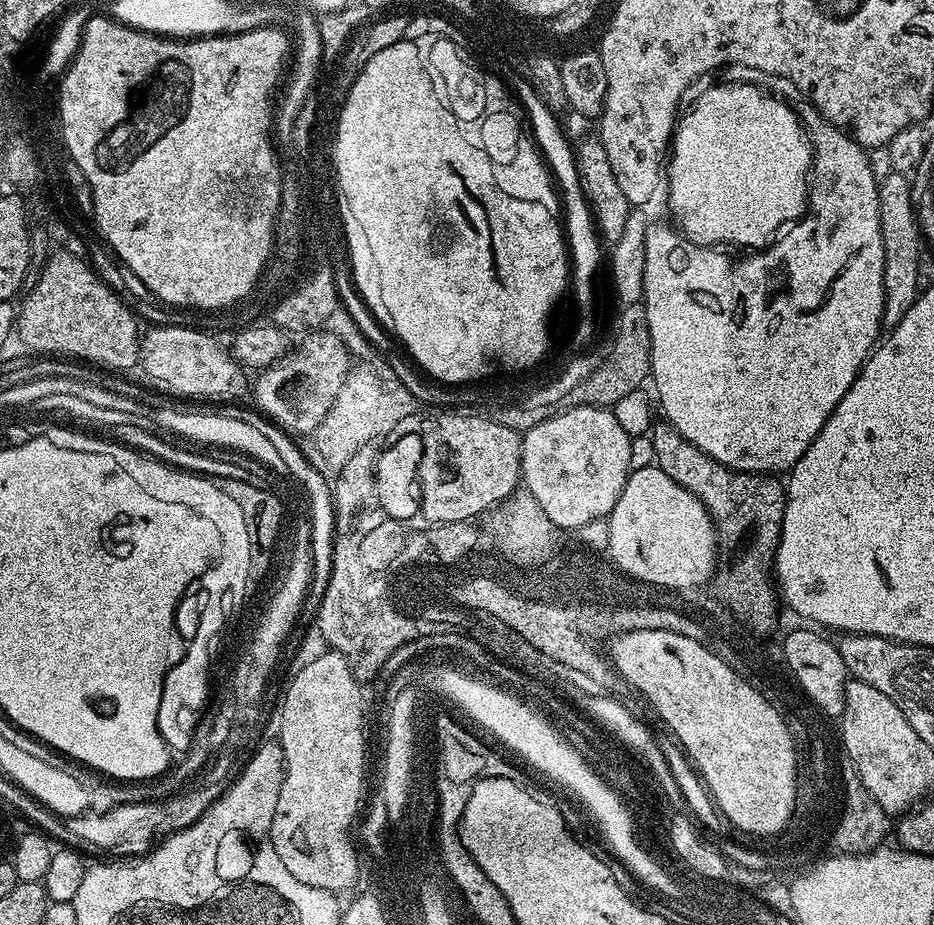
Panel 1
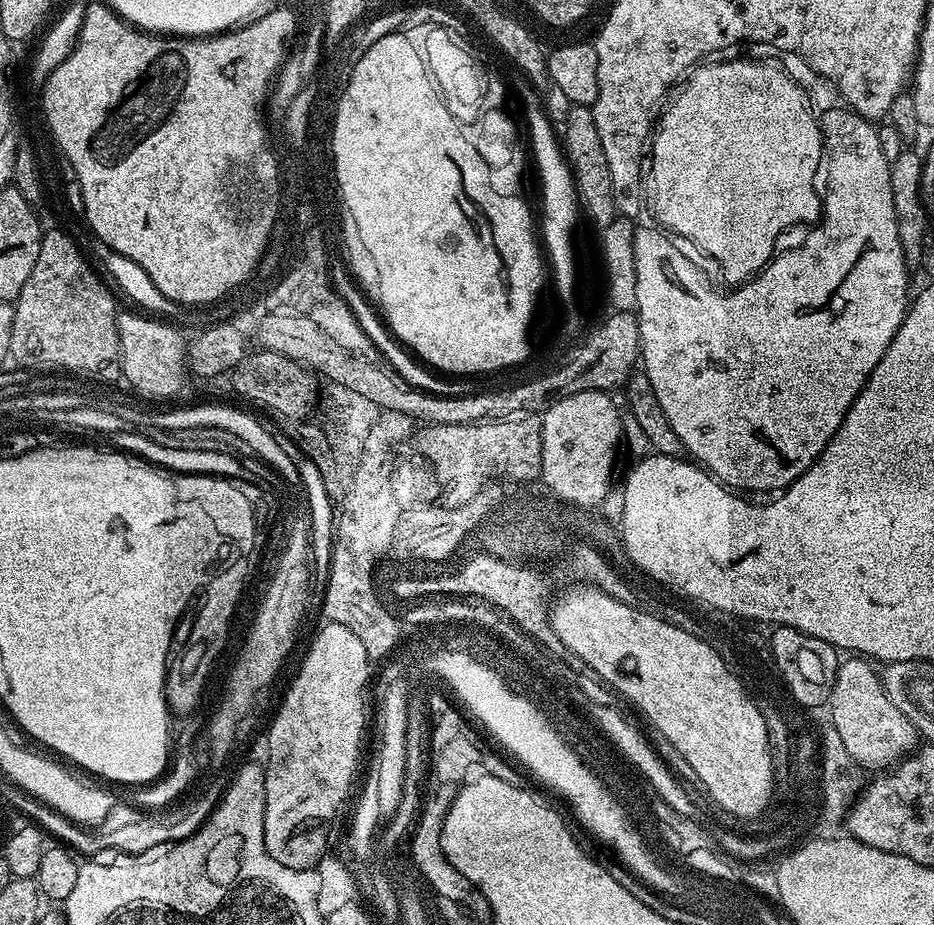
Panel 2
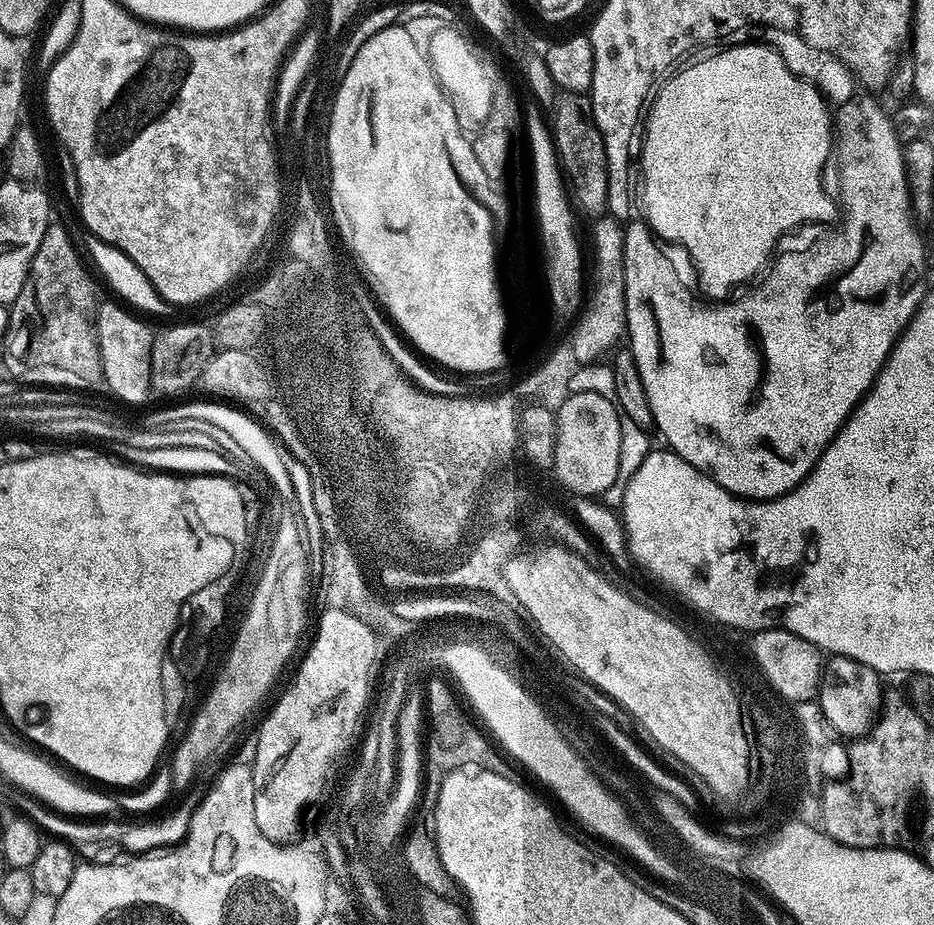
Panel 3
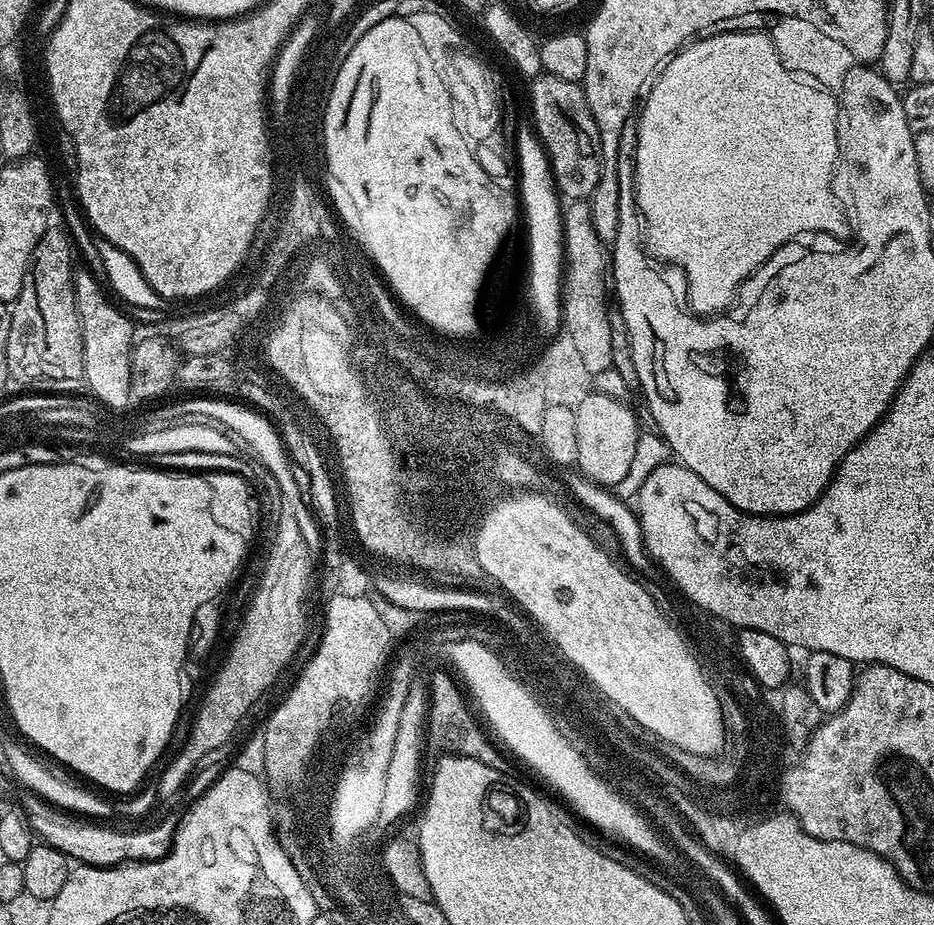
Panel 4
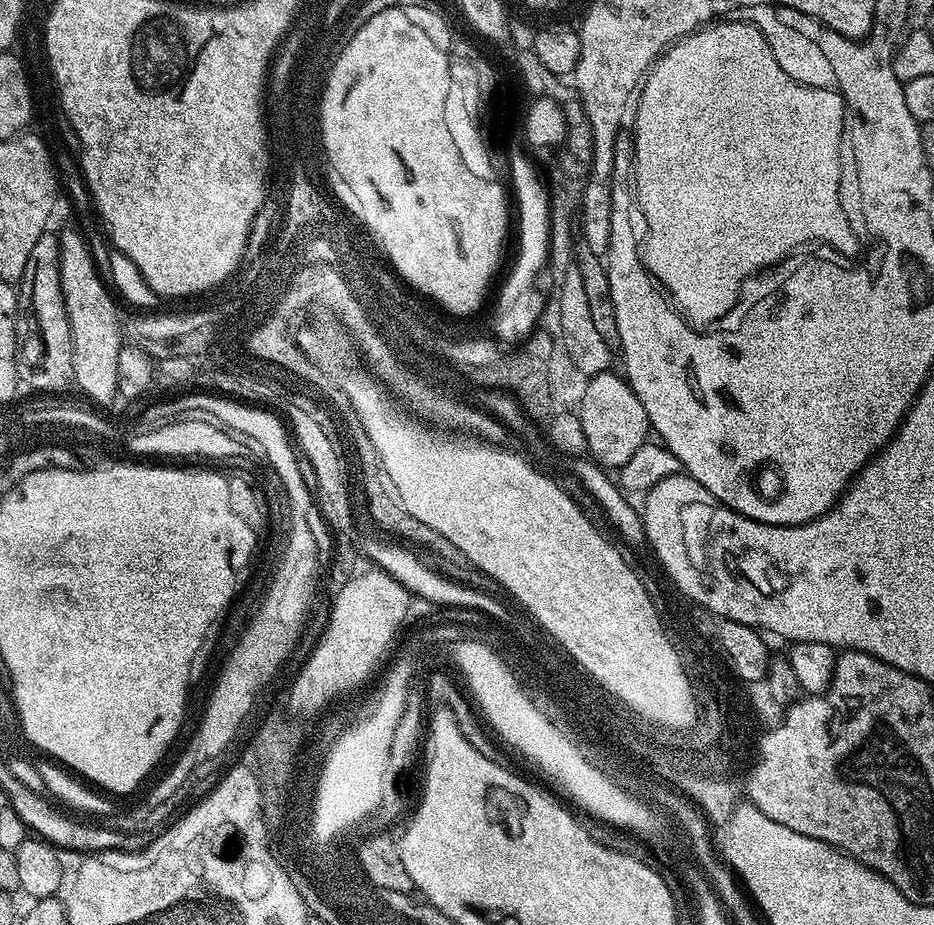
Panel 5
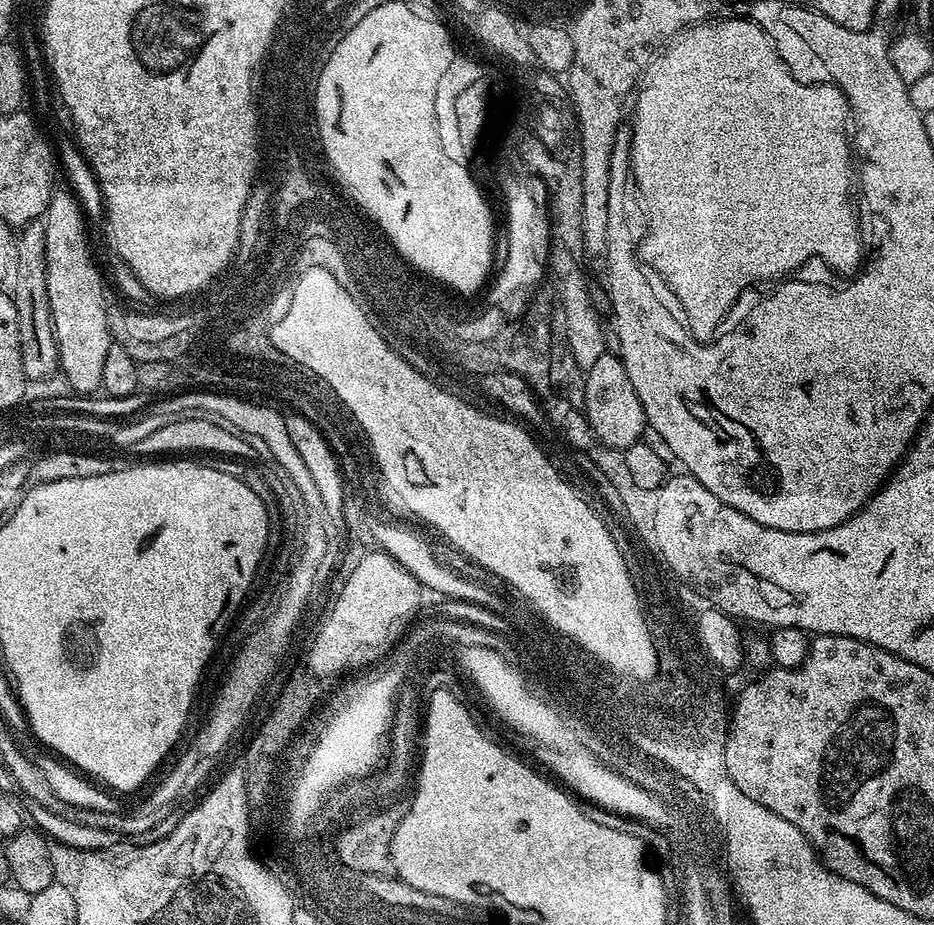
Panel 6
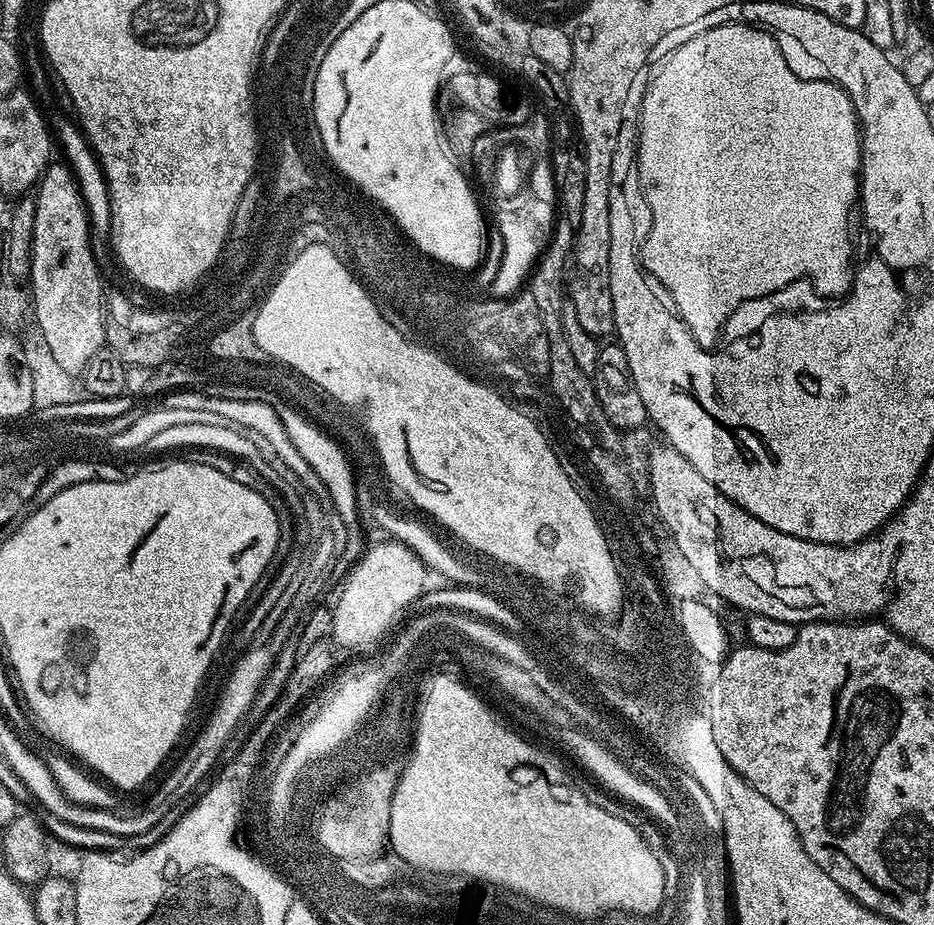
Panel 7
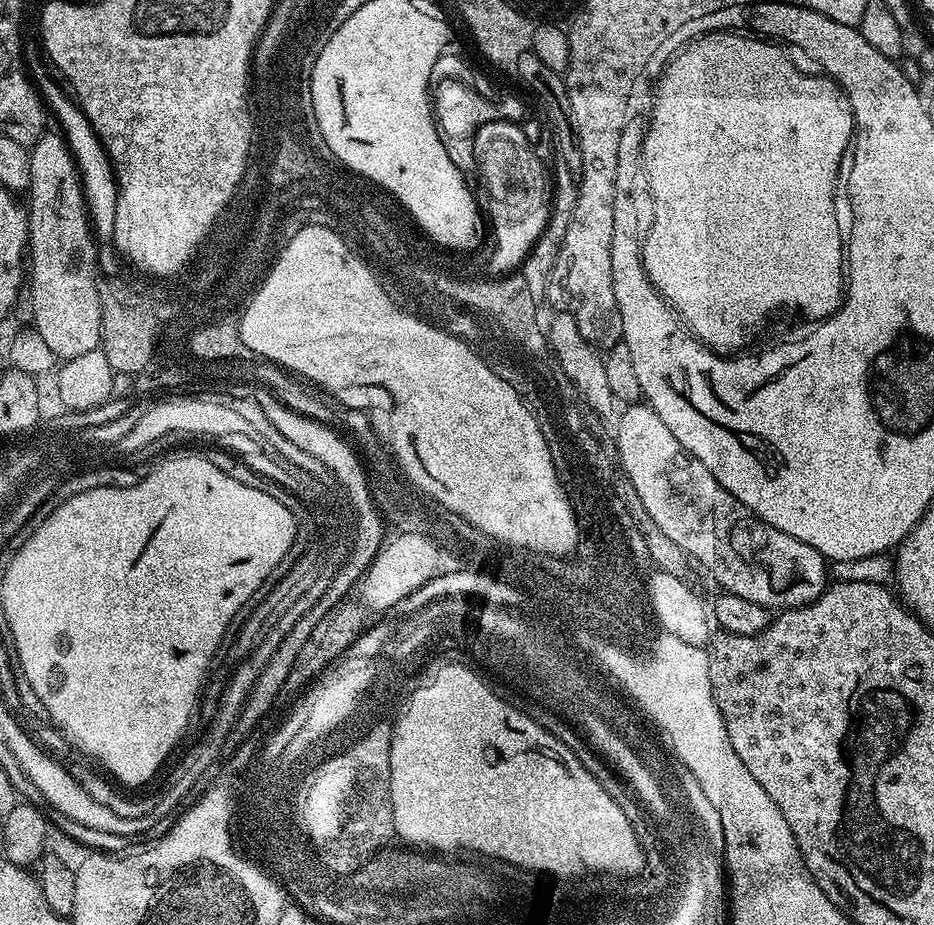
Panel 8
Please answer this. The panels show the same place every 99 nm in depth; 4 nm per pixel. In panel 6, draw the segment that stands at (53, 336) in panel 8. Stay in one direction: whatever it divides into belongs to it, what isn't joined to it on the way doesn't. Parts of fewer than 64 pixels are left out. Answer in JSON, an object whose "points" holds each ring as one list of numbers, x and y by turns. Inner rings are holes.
{"points":[[63,191,53,195,42,217,46,226,46,294,58,346,59,371,73,393,96,394,101,391,102,366,106,366,106,354,114,342,108,328,110,303,104,297,104,280,88,245,85,212,71,191]]}

